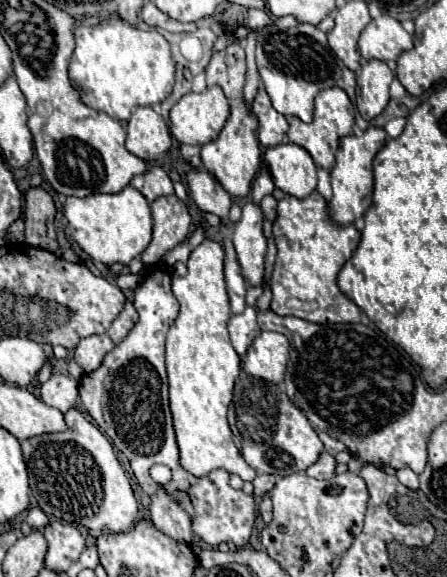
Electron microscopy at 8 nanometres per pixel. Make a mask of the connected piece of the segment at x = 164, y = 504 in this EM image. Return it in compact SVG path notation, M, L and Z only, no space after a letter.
M159 486L159 492L151 496L149 512L151 512L151 520L163 534L185 544L193 540L189 514L181 508L181 504L177 504L177 498L165 492L163 486Z

